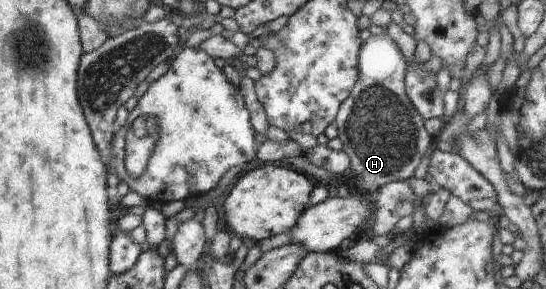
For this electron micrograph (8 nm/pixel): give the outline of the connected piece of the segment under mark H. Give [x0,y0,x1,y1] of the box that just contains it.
[333,36,433,200]

